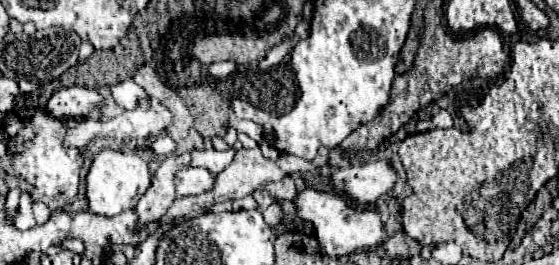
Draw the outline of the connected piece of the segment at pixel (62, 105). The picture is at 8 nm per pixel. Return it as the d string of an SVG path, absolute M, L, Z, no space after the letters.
M73 86L67 90L55 92L49 98L45 112L57 120L69 120L69 118L89 118L89 112L93 108L103 110L101 92Z

